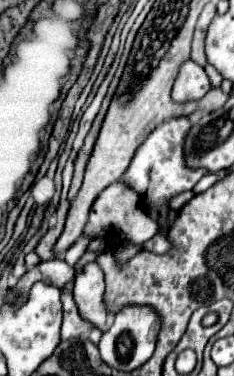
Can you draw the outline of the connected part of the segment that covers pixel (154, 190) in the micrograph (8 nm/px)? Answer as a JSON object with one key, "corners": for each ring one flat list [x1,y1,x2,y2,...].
{"corners":[[182,116,182,118,172,118,164,124,160,124,158,128,154,128,148,134,148,138,138,146,138,150,130,162,130,168,126,170,126,174,122,178,142,196,142,202,146,206,156,206,160,210,160,214,162,214,162,218,158,222,160,226,164,226,168,220,166,202,180,192,192,190,202,176,210,174,208,170,188,170,188,166,184,166,184,138,186,138,190,126,192,124,190,124,188,116]]}

